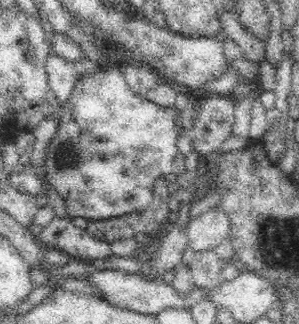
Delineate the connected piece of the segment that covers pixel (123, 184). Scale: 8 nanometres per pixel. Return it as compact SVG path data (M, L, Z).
M98 69L91 75L85 75L82 78L79 77L77 84L75 84L75 90L73 90L71 99L65 104L65 106L62 106L62 110L63 114L61 114L59 131L55 138L53 138L51 144L48 145L44 168L46 170L46 180L48 180L49 184L55 188L57 194L65 200L67 211L72 218L86 218L88 221L96 221L143 212L143 210L147 210L151 205L152 198L155 194L155 182L161 178L172 179L173 176L184 174L186 172L184 163L185 158L181 154L181 151L179 151L177 144L178 137L181 134L185 135L190 128L183 126L180 111L175 108L175 106L172 108L162 108L161 106L156 106L145 97L136 96L127 85L121 69Z

